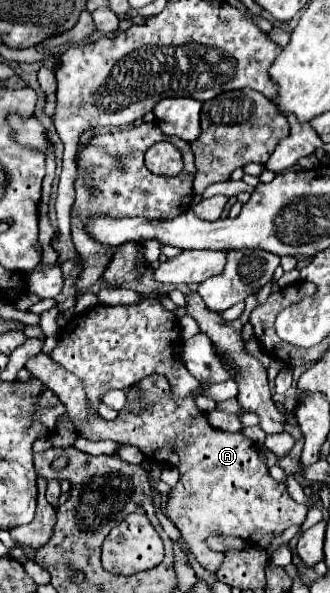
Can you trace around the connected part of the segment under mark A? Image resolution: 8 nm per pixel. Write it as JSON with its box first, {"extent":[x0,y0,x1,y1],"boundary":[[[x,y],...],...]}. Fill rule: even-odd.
{"extent":[26,352,308,574],"boundary":[[[44,352],[30,358],[26,368],[32,374],[38,374],[38,378],[42,378],[42,382],[46,382],[46,386],[50,386],[62,402],[66,402],[70,416],[78,422],[78,436],[88,440],[132,444],[144,456],[180,470],[180,482],[172,488],[166,516],[182,532],[196,560],[212,574],[222,562],[222,552],[212,552],[206,546],[208,536],[222,532],[226,536],[238,536],[256,546],[264,546],[280,536],[288,526],[304,522],[308,508],[294,502],[286,492],[286,486],[272,480],[266,464],[254,450],[254,442],[240,432],[232,434],[212,428],[206,414],[196,408],[194,398],[186,398],[186,402],[154,402],[146,414],[138,416],[132,416],[126,408],[122,408],[116,420],[100,420],[94,416],[88,418],[86,394],[74,374],[62,370],[58,364],[52,364]]]}

